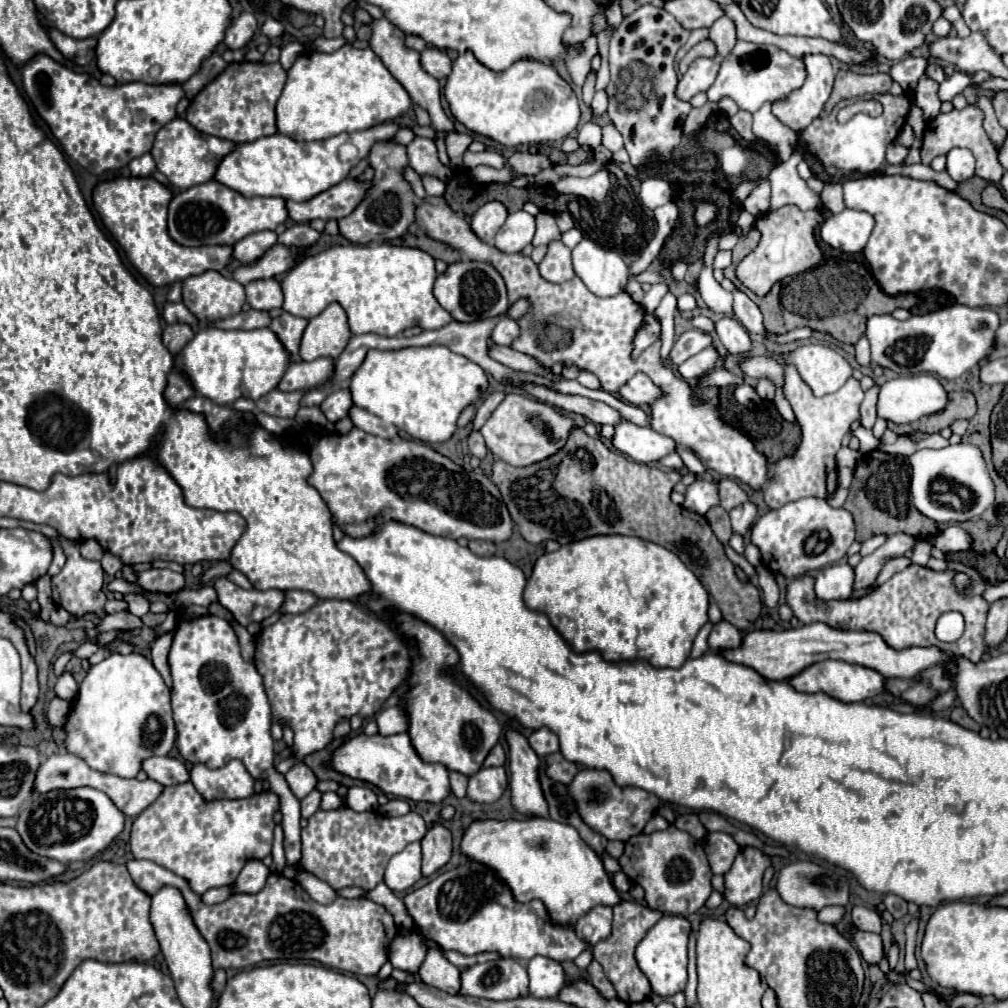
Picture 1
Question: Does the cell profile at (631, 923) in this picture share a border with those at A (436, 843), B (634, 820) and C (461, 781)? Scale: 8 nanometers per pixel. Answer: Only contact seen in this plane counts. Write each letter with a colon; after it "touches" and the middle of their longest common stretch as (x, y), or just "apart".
A: apart
B: apart
C: apart

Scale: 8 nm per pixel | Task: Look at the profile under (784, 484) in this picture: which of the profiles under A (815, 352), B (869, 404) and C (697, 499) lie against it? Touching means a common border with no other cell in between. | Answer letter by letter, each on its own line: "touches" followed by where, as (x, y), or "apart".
A: touches (809, 386)
B: touches (860, 404)
C: apart

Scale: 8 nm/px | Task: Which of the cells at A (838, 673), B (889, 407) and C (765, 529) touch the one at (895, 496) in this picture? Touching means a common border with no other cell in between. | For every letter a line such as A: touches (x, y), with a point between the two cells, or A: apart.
A: apart
B: apart
C: touches (853, 521)

